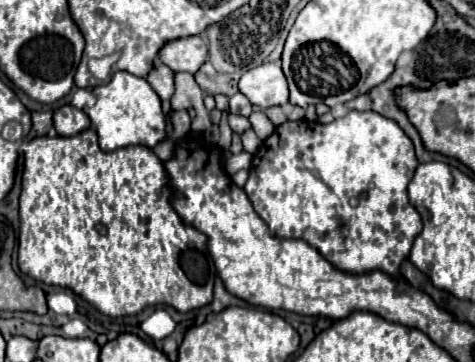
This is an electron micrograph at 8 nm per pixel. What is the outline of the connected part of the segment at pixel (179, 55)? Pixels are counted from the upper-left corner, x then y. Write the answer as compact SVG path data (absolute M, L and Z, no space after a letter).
M200 36L174 40L164 48L164 52L160 52L160 60L174 72L196 74L208 60L208 46Z

